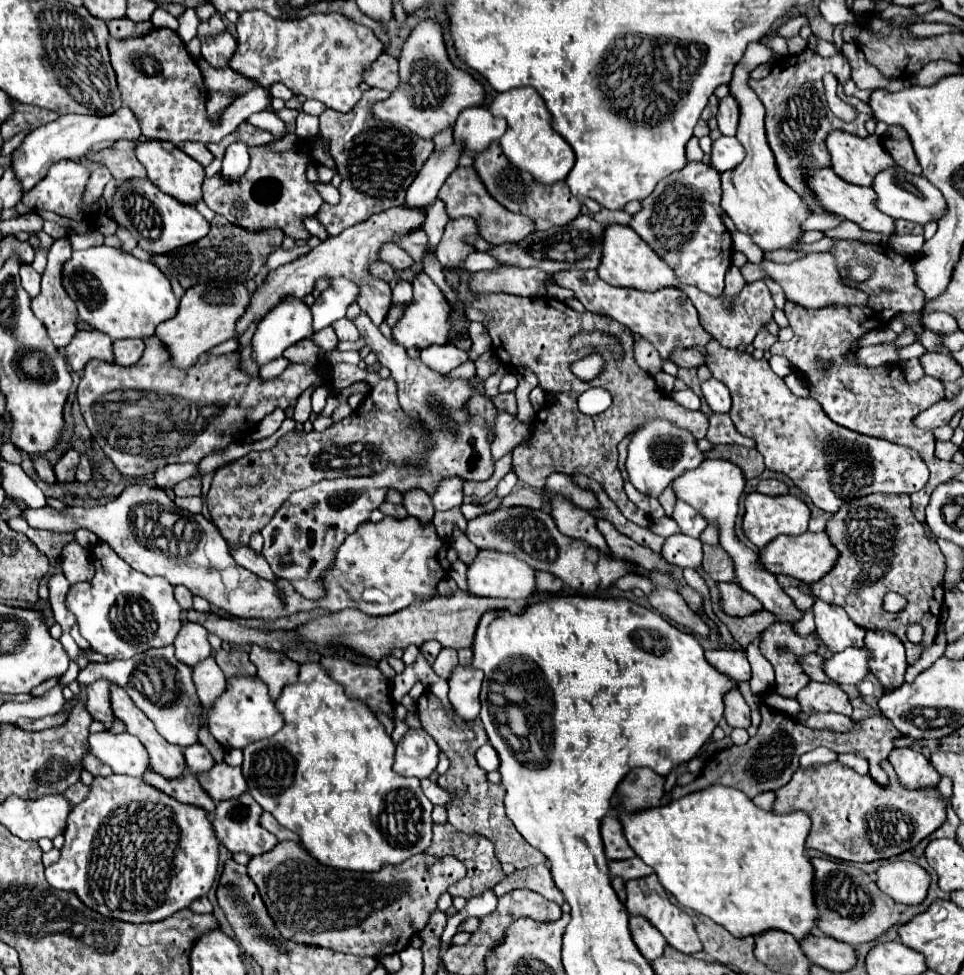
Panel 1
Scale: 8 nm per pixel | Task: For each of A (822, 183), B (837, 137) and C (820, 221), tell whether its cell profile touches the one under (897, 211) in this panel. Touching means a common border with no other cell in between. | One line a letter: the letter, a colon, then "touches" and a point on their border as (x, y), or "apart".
A: touches (879, 208)
B: touches (880, 172)
C: apart

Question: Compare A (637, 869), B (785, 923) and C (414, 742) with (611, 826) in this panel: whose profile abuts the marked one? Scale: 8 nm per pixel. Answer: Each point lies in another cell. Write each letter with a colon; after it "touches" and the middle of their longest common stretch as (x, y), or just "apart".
A: touches (623, 859)
B: touches (625, 836)
C: apart

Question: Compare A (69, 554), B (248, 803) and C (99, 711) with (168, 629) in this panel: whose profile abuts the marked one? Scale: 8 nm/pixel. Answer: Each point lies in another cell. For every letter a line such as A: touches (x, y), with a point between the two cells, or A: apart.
A: touches (93, 568)
B: apart
C: apart

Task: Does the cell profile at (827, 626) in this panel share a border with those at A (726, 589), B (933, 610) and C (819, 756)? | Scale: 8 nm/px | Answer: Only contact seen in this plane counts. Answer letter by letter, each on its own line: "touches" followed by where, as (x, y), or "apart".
A: apart
B: touches (843, 610)
C: apart

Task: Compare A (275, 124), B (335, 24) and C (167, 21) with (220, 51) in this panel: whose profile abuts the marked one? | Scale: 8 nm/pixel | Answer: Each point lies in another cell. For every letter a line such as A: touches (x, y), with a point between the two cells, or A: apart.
A: apart
B: touches (233, 52)
C: apart

